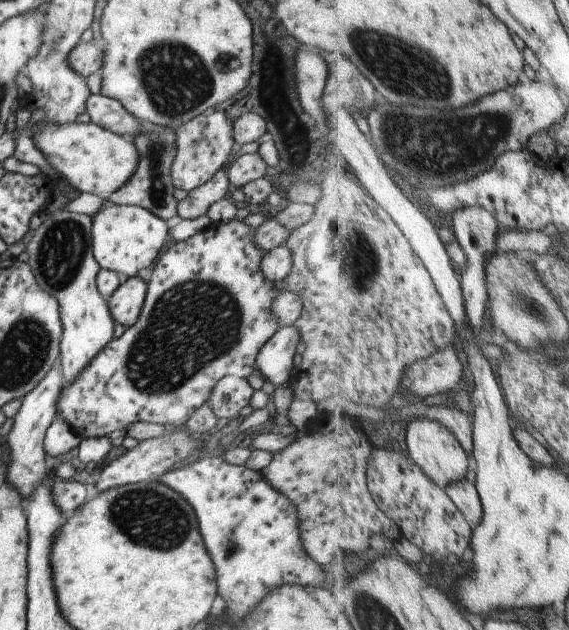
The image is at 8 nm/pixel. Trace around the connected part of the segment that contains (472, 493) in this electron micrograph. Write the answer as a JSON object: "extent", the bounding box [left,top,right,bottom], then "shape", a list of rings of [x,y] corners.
{"extent":[447,480,484,527],"shape":[[[463,480],[458,484],[449,485],[447,490],[456,506],[465,514],[470,523],[474,527],[478,527],[484,517],[484,507],[477,485]]]}

